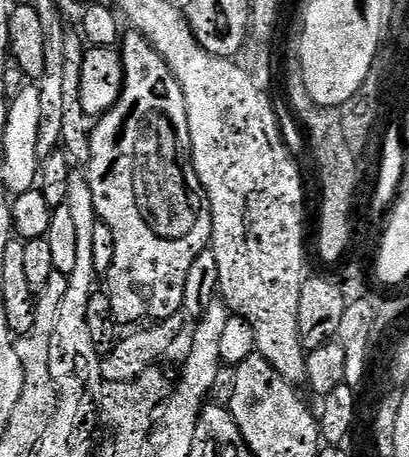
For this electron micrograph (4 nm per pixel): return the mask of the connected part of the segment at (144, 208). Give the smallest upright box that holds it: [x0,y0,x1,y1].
[87,33,213,321]

